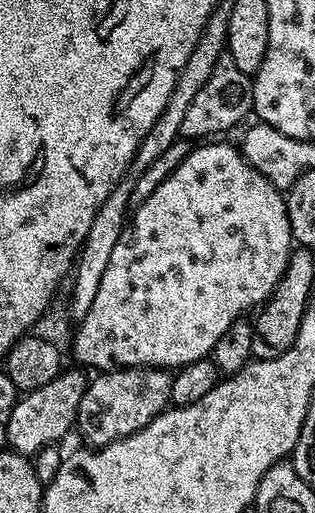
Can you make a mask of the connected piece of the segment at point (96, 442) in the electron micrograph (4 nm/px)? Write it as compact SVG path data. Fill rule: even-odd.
M122 367L115 371L106 371L100 374L97 374L97 379L93 378L91 382L89 382L88 386L84 389L84 396L82 397L82 401L78 405L78 413L76 414L76 425L75 430L77 432L80 431L80 435L85 439L87 446L92 449L99 449L105 447L108 443L113 443L114 441L118 441L119 439L124 439L128 435L132 435L138 429L142 429L146 425L150 425L150 421L154 421L154 417L158 417L160 414L166 410L169 406L171 397L172 397L172 375L169 374L165 368L162 367Z

